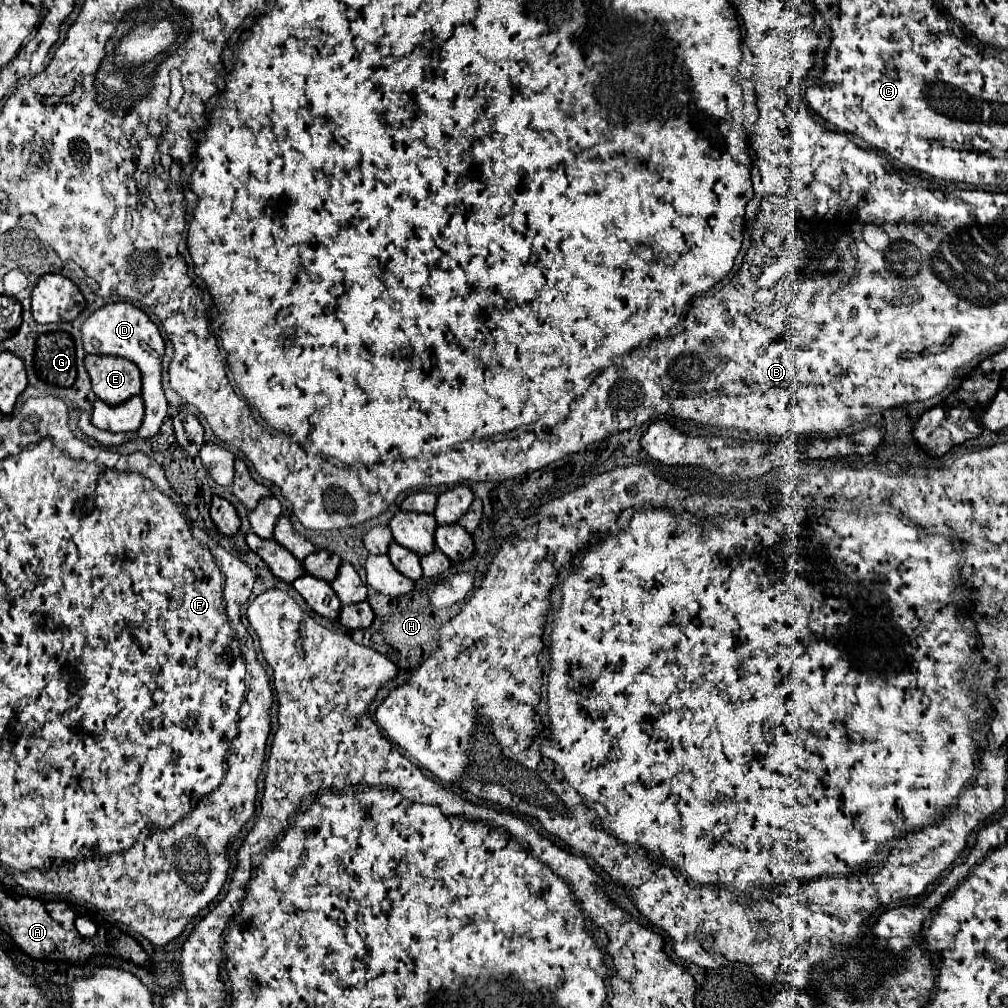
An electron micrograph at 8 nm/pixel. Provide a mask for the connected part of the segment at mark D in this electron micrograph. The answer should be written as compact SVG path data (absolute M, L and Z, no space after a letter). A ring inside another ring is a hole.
M119 301L119 303L109 303L101 309L97 309L85 323L83 323L83 345L87 353L95 353L95 355L115 355L115 357L123 357L133 361L139 371L141 371L141 379L143 379L143 403L145 403L145 419L143 425L139 427L139 431L135 433L109 433L109 431L99 431L97 427L91 425L91 413L83 411L81 419L79 419L79 429L93 441L113 447L113 445L123 445L131 439L149 439L155 437L161 429L161 423L167 415L167 399L161 387L161 359L165 355L165 341L157 329L157 325L147 317L145 311L137 309L133 303L127 301ZM93 339L99 341L99 347L93 347Z

